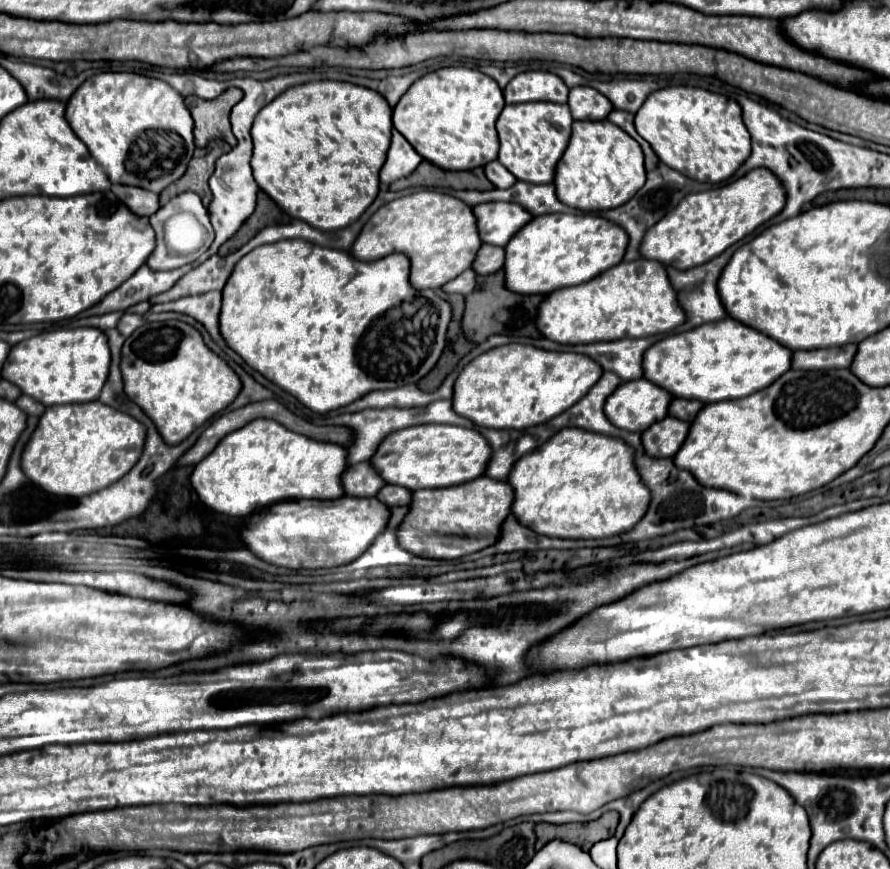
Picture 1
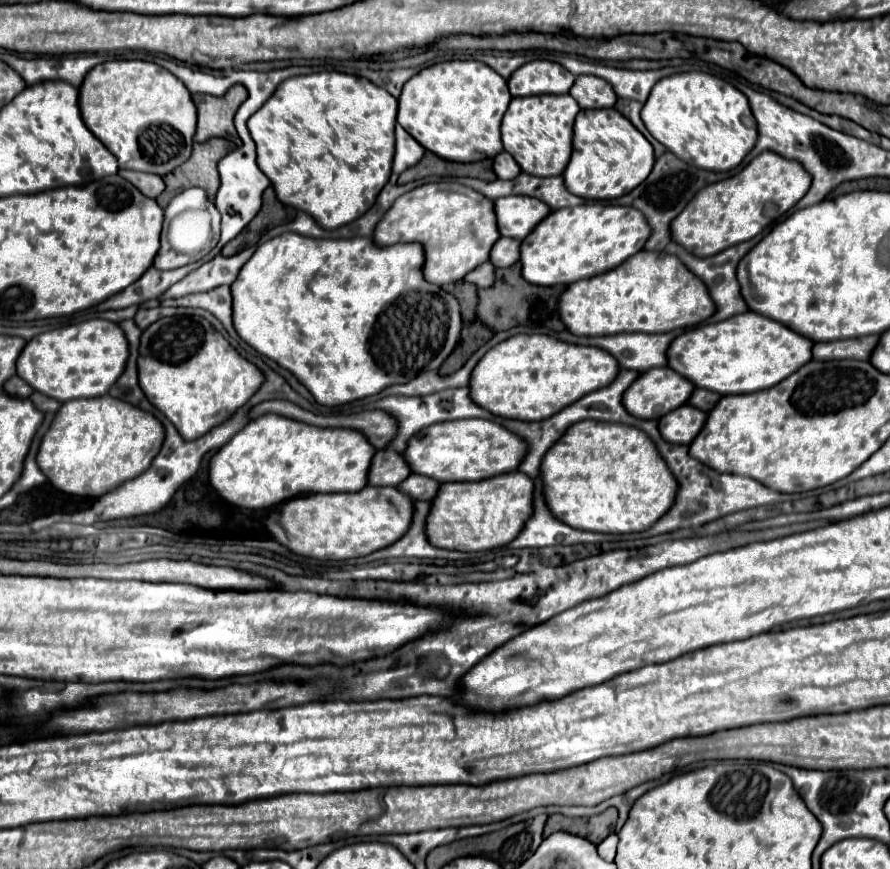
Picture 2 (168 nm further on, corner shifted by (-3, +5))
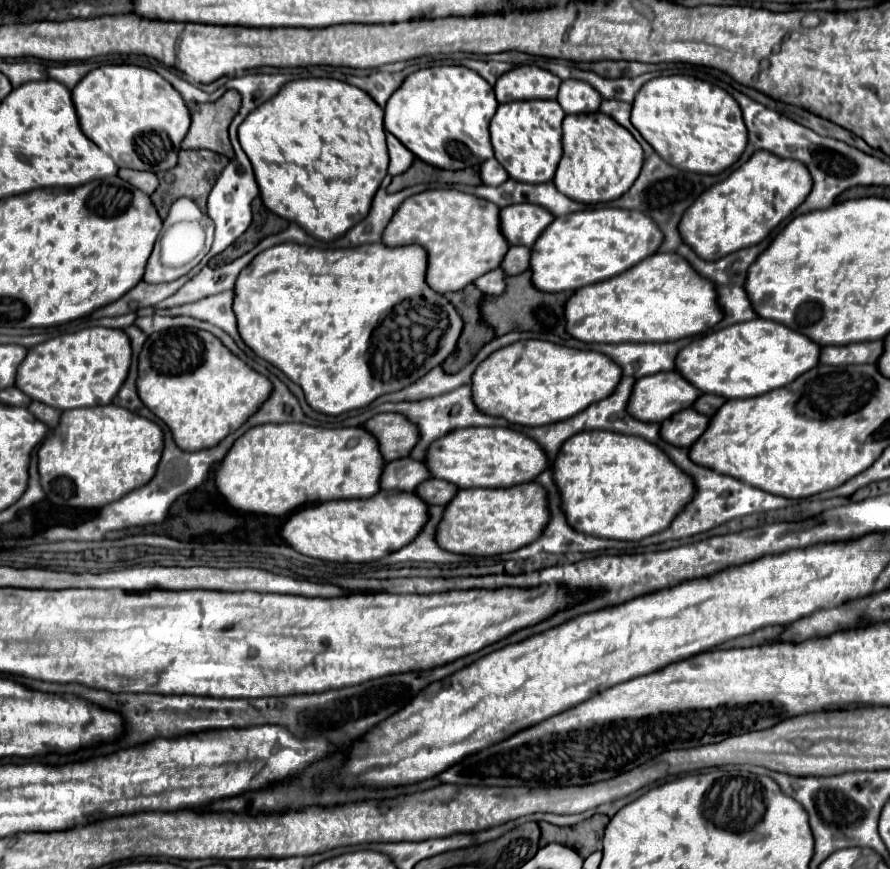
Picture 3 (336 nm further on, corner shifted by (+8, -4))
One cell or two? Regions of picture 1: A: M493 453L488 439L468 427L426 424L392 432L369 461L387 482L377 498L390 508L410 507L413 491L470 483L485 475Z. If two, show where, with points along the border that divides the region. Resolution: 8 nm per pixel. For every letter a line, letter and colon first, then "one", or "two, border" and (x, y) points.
A: two, border (387, 483), (403, 485), (412, 491)

